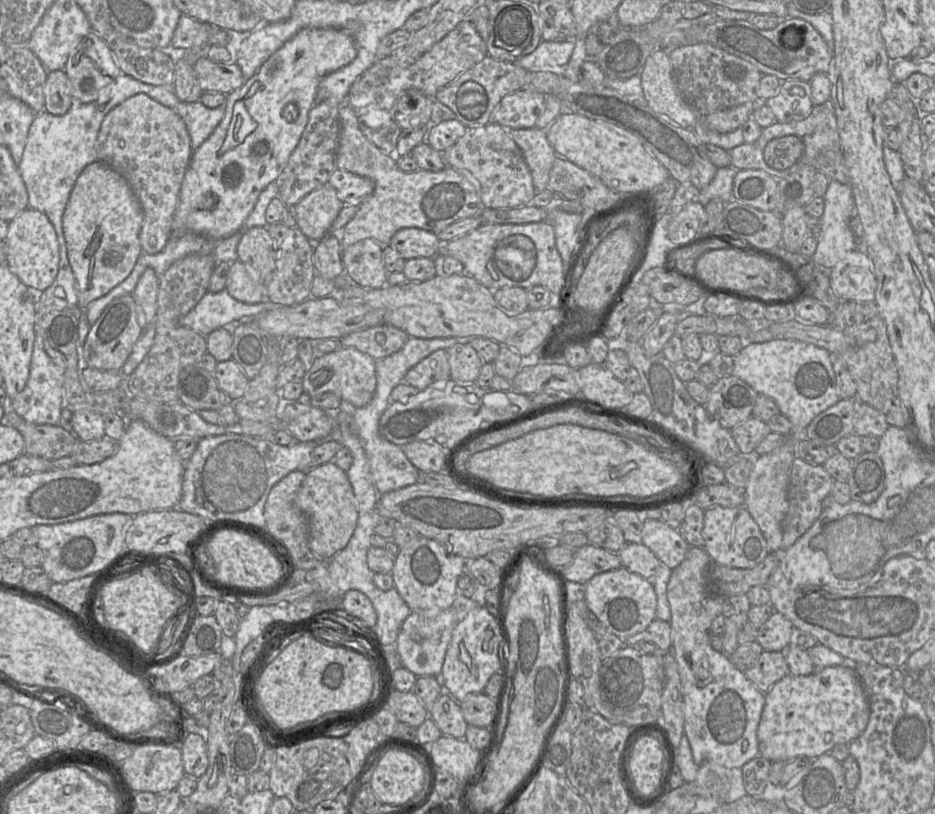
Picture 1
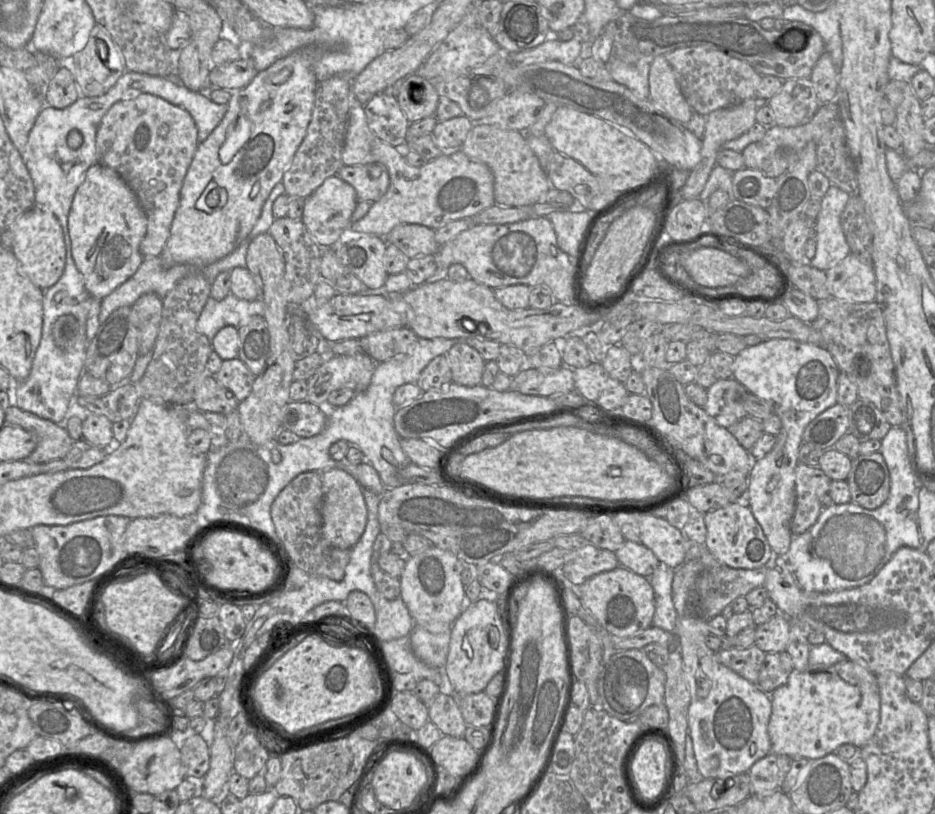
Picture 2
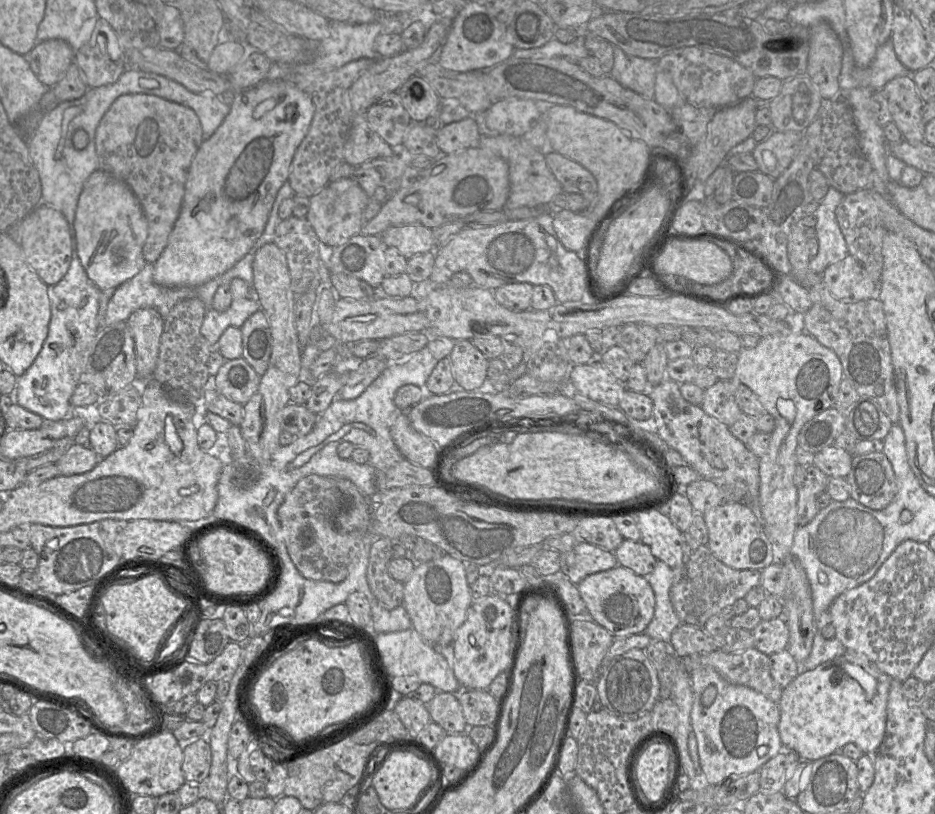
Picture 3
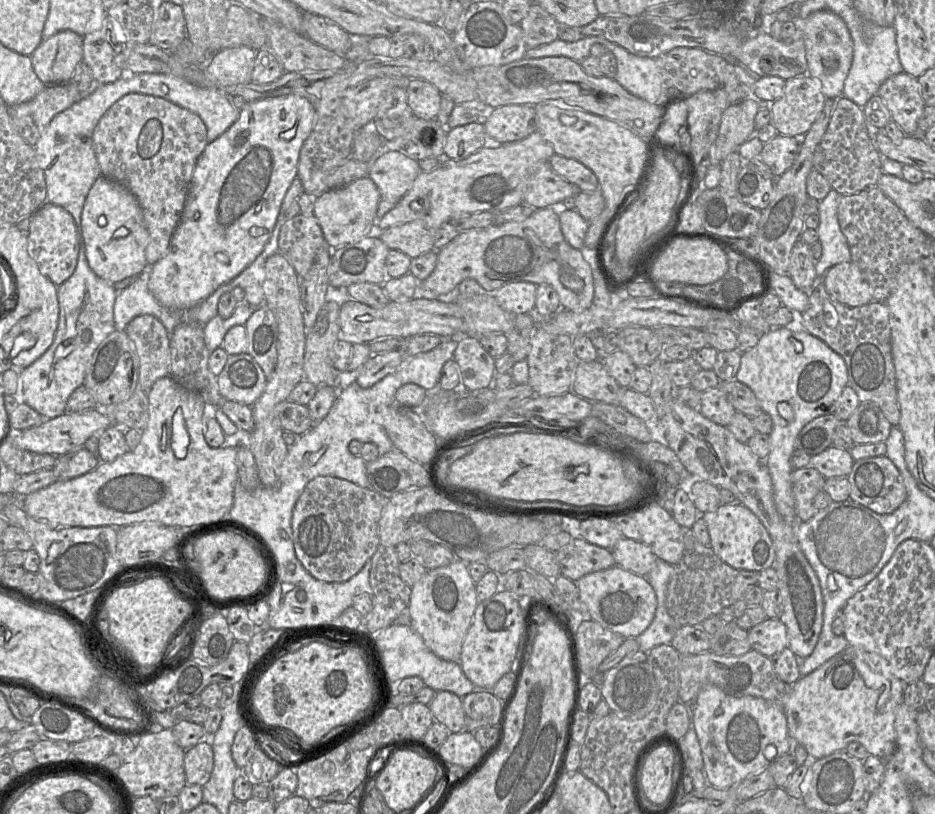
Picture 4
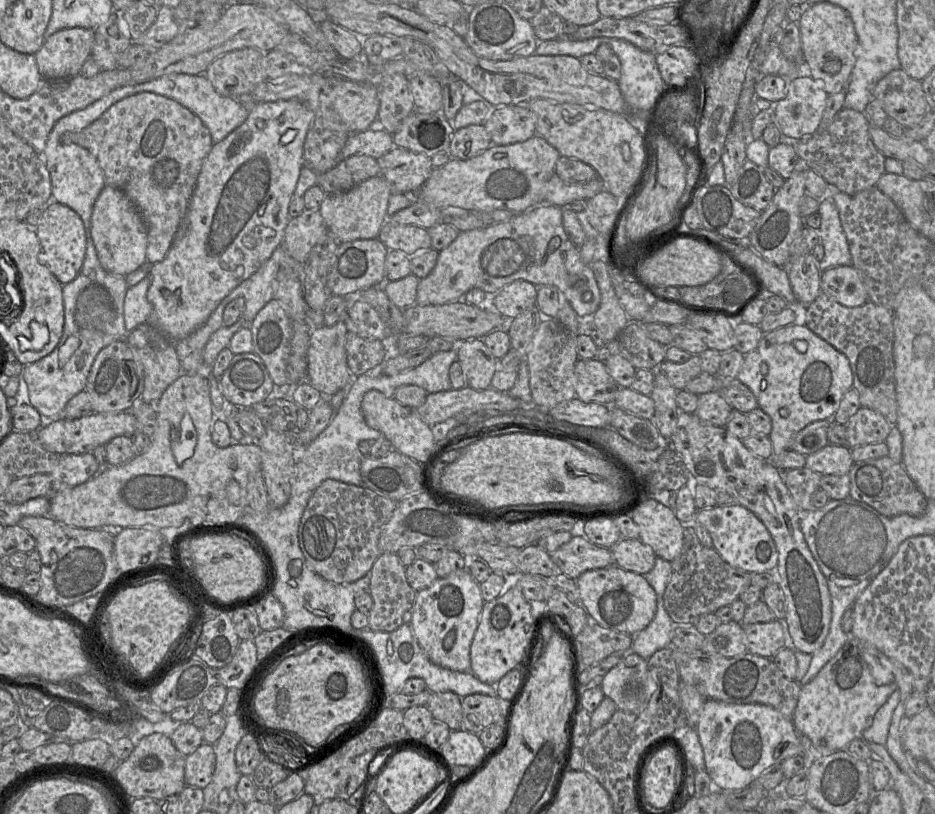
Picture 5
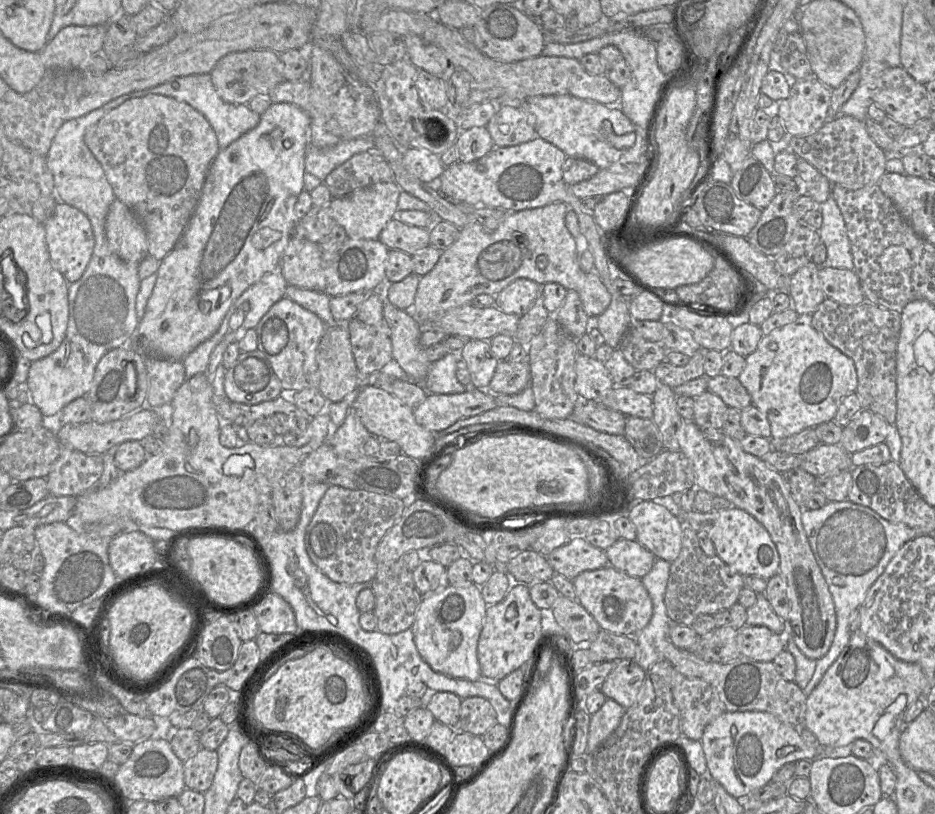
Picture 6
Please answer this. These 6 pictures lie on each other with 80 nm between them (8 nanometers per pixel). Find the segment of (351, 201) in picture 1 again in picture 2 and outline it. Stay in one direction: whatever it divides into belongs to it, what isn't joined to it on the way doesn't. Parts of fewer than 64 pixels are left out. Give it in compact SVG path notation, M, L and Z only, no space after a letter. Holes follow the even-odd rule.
M381 163L343 166L337 176L355 189L359 202L379 200L390 184L388 170Z

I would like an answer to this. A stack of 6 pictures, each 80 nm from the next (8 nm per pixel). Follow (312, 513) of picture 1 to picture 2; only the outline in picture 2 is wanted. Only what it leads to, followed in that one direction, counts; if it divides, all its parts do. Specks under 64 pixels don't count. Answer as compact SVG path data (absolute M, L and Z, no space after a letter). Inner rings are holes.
M330 469L321 473L324 498L321 506L323 538L333 547L352 549L359 541L367 524L367 506L363 488L342 469Z

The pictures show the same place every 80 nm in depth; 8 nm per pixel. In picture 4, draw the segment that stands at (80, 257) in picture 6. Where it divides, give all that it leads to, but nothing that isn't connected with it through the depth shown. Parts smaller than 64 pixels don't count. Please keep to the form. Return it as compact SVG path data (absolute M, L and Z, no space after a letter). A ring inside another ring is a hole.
M45 202L32 216L26 233L29 253L41 273L60 286L74 272L79 253L77 226L72 215L63 207Z

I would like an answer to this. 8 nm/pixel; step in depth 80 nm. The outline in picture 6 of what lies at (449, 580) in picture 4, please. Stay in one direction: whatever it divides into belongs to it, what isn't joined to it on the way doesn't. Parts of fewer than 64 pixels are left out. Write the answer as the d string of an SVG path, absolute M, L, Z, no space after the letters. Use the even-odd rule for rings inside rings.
M474 582L454 583L422 596L411 627L421 657L433 670L445 675L472 681L480 679L477 645L488 607L480 587Z

